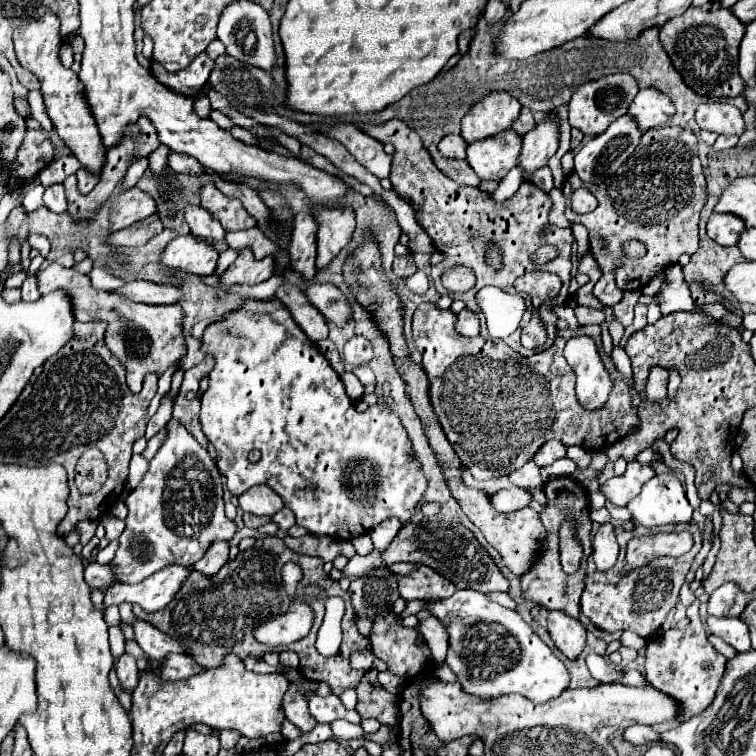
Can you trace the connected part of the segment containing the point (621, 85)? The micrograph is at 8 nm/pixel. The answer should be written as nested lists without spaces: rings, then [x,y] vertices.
[[[612,74],[610,78],[600,78],[594,82],[586,82],[586,86],[578,86],[568,104],[568,122],[572,128],[578,128],[584,136],[602,134],[614,120],[626,114],[630,102],[638,94],[638,86],[634,86],[632,78],[626,74]]]

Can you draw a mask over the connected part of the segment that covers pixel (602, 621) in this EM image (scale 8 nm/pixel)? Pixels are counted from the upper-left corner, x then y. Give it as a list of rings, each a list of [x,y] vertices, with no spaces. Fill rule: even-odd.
[[[694,522],[688,524],[688,532],[692,532],[692,536],[694,536],[694,546],[688,554],[682,554],[676,560],[662,558],[660,568],[640,568],[638,572],[630,572],[626,576],[620,576],[618,572],[624,566],[626,542],[632,538],[634,530],[626,530],[622,526],[616,526],[616,538],[618,538],[618,544],[620,544],[618,562],[606,572],[596,570],[592,574],[586,574],[586,578],[584,578],[586,590],[582,594],[582,614],[594,624],[594,628],[598,628],[602,632],[632,630],[632,632],[636,632],[638,636],[644,636],[644,638],[648,638],[648,636],[652,636],[660,630],[666,616],[670,614],[670,610],[678,602],[678,592],[684,584],[686,572],[690,570],[692,558],[702,548],[702,534],[700,534],[700,530]]]

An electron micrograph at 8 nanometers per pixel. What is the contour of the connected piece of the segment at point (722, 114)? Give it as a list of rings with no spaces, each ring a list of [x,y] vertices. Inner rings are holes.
[[[712,102],[712,104],[702,104],[696,112],[696,122],[700,128],[716,132],[716,134],[742,134],[744,132],[744,120],[742,112],[736,106],[722,104],[722,102]]]

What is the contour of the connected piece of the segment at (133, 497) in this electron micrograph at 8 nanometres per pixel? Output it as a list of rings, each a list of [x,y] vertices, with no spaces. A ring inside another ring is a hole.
[[[176,418],[166,424],[166,430],[168,436],[152,458],[144,480],[126,498],[126,530],[112,560],[120,582],[142,582],[170,564],[194,566],[212,542],[228,542],[236,534],[236,522],[224,514],[222,480],[206,448]],[[182,522],[186,522],[186,530]]]

